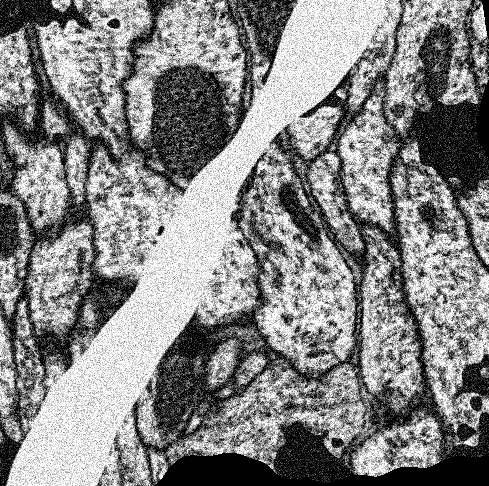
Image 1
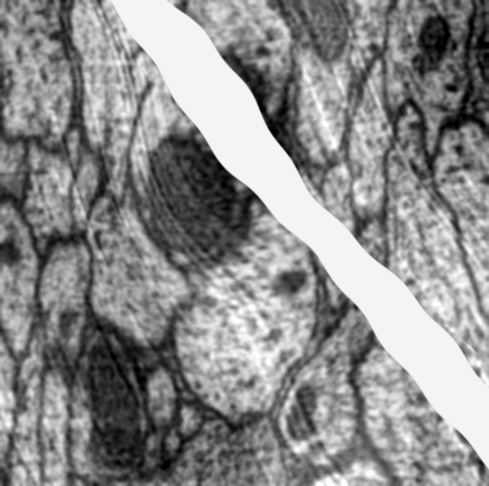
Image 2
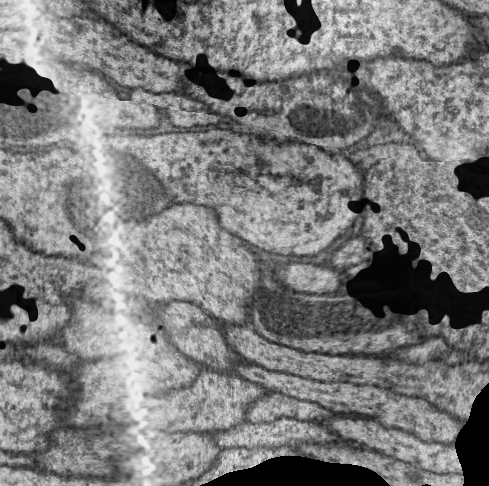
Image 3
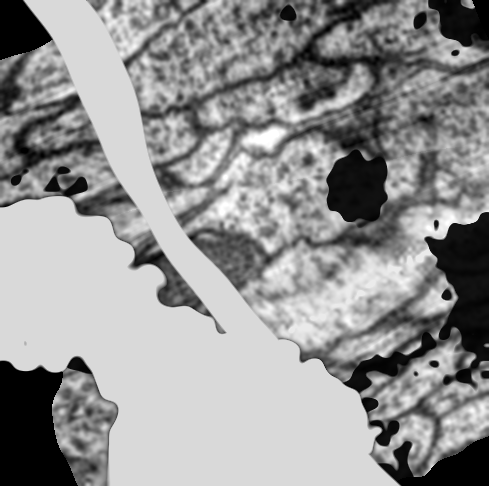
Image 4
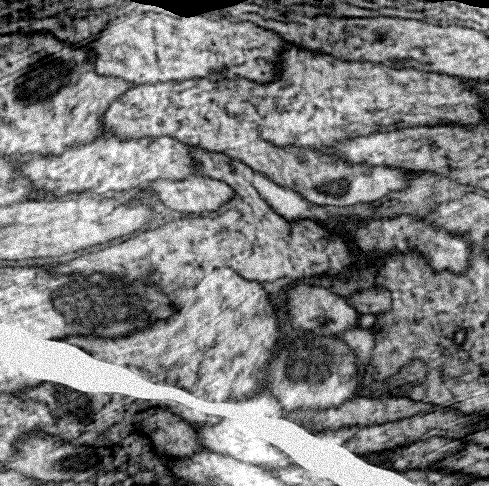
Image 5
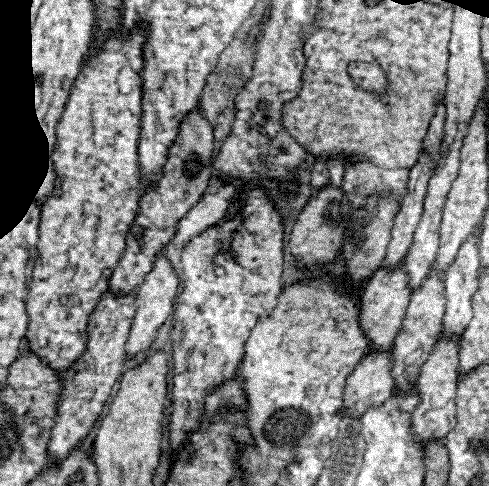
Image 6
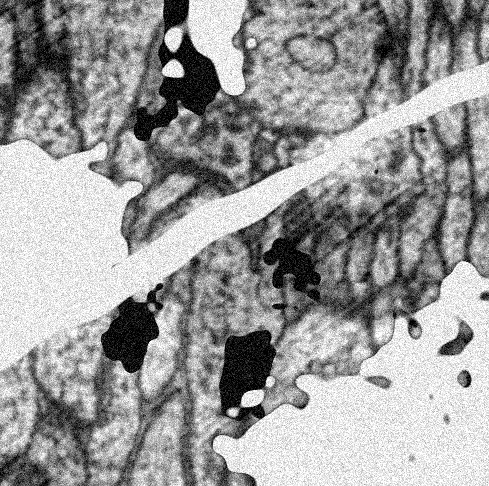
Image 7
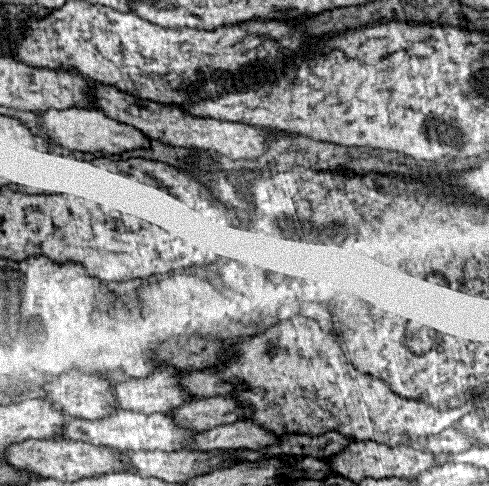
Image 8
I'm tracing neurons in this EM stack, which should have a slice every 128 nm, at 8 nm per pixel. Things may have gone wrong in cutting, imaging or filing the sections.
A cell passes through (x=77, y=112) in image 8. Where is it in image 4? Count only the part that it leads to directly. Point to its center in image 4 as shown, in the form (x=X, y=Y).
(x=199, y=168)

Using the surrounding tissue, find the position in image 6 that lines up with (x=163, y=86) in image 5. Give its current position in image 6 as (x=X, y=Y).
(x=39, y=295)

